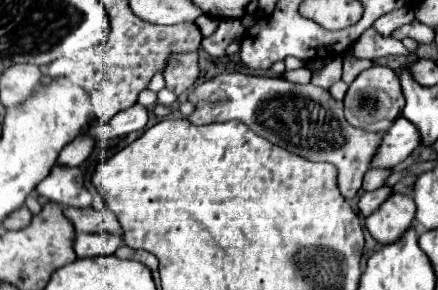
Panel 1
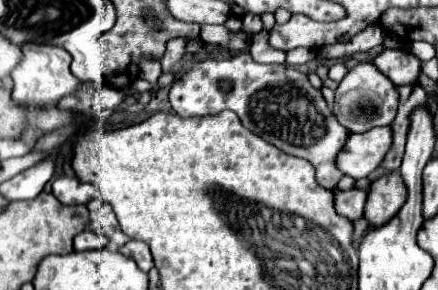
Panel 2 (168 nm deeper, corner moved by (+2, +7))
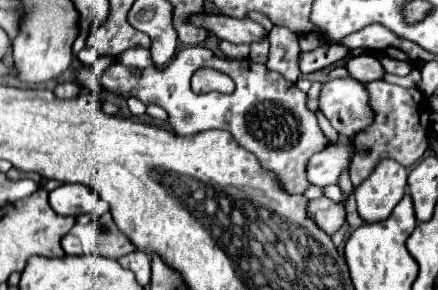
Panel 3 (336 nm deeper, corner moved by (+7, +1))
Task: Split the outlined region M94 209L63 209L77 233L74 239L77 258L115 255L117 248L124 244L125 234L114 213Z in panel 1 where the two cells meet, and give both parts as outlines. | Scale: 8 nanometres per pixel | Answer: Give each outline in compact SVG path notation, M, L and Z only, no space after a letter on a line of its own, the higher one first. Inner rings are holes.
M73 208L63 209L64 214L73 224L77 234L99 233L115 234L120 239L125 239L123 228L120 227L116 216L112 211L94 210L95 208Z
M80 233L74 239L77 258L89 258L103 255L115 255L124 240L115 234Z

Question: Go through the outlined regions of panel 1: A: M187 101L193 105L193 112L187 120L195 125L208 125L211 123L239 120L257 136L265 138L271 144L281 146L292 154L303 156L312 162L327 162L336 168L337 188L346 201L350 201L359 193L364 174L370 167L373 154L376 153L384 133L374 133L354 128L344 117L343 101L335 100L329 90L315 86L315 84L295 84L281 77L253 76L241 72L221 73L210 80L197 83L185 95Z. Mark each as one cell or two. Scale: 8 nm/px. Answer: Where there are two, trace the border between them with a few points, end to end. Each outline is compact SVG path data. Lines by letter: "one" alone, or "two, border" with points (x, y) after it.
A: one

